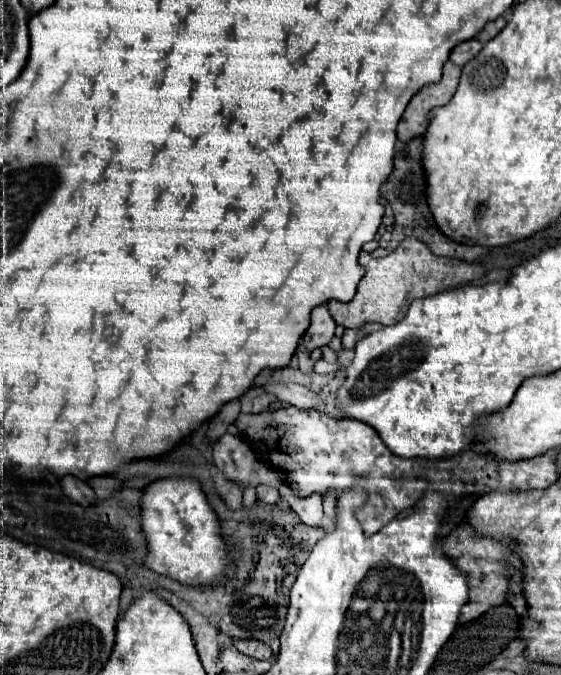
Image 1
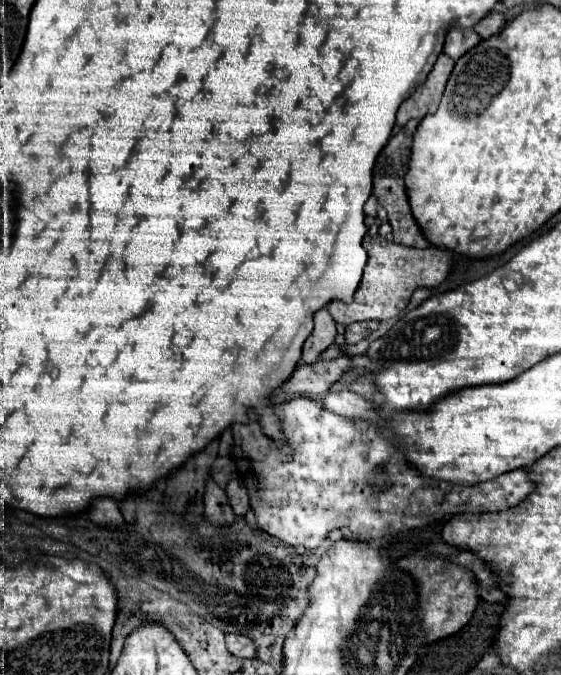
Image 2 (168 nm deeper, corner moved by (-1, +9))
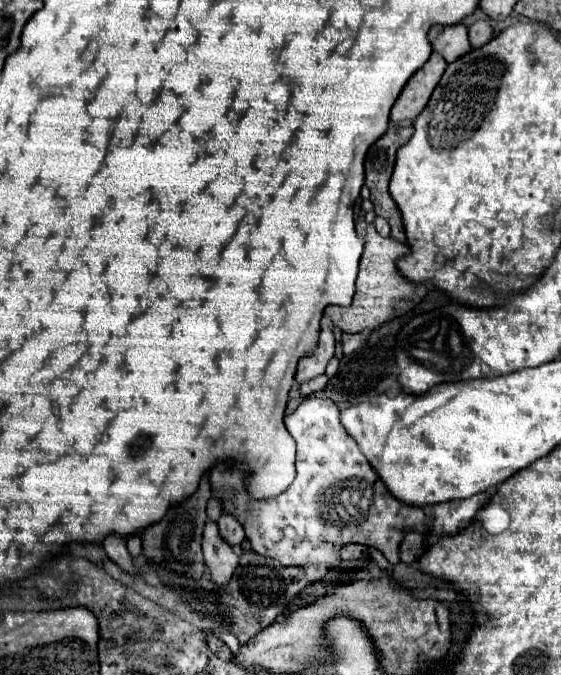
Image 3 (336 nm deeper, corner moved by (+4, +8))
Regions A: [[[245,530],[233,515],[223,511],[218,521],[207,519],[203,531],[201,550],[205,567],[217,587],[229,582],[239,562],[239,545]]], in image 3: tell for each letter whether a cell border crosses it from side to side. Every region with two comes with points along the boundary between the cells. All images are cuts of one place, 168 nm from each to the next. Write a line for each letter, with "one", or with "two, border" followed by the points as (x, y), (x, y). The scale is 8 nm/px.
A: two, border (217, 521), (217, 528), (220, 534), (237, 548)

